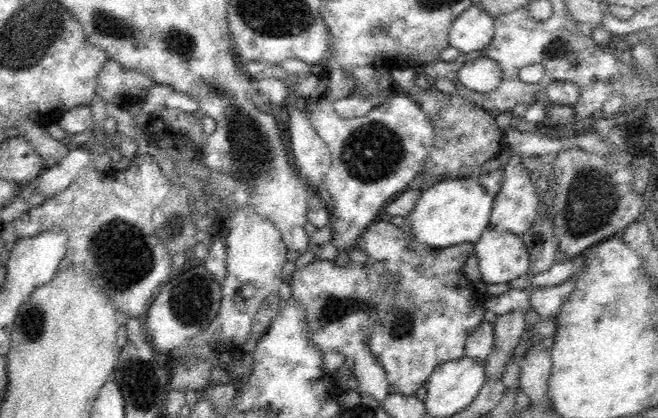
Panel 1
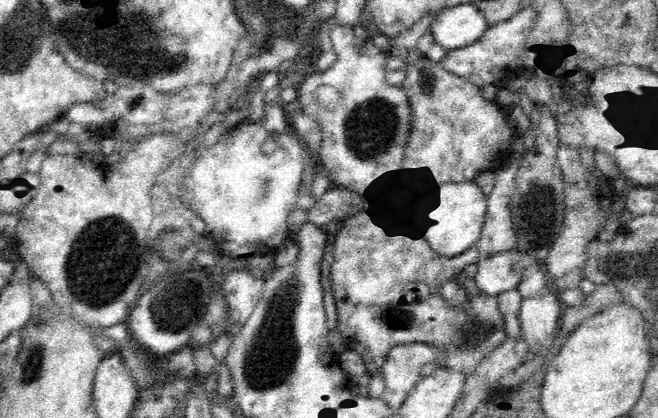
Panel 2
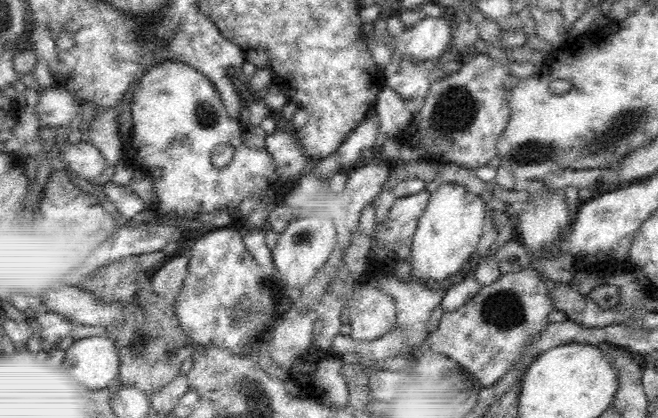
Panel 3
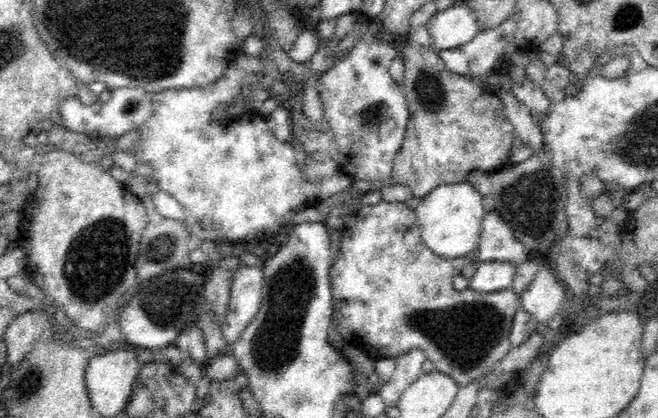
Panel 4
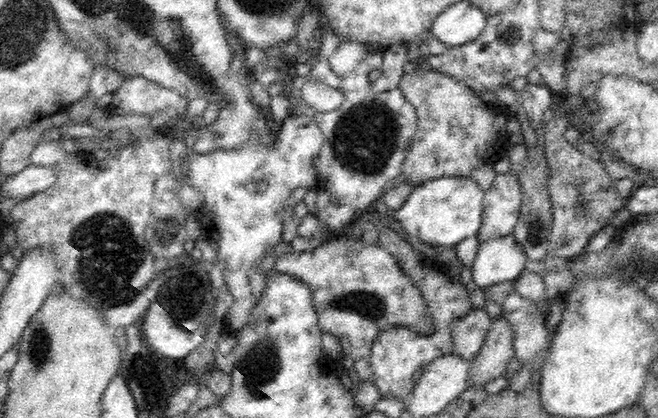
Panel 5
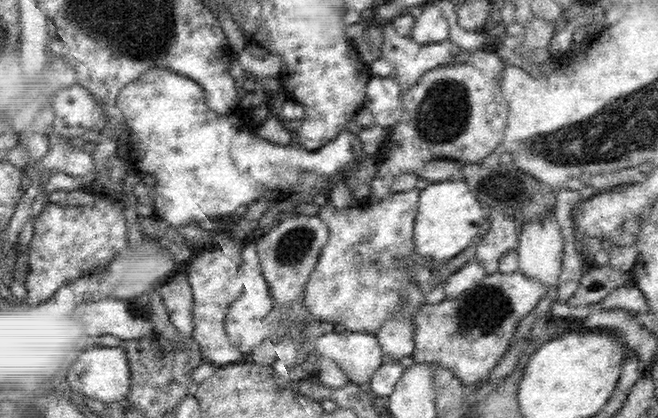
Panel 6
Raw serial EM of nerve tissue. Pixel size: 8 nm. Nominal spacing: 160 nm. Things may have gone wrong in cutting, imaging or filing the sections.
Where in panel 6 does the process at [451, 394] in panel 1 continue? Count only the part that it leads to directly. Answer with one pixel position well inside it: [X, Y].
[412, 403]

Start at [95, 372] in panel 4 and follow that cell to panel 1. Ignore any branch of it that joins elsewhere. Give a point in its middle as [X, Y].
[108, 417]

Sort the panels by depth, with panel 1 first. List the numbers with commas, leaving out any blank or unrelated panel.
1, 5, 2, 4, 6, 3

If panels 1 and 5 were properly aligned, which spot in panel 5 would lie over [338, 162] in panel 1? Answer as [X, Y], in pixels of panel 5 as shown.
[332, 157]

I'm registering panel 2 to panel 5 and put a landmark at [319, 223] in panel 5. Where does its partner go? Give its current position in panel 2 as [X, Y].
[325, 228]

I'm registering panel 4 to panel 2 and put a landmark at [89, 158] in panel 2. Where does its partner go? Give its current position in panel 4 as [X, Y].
[89, 158]

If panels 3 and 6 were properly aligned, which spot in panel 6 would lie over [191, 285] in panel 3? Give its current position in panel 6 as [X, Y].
[196, 292]

